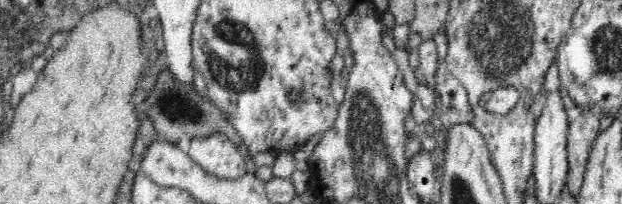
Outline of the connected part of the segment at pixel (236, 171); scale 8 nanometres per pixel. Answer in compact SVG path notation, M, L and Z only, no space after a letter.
M224 134L192 137L189 156L207 174L233 180L246 174L246 163L234 141Z

